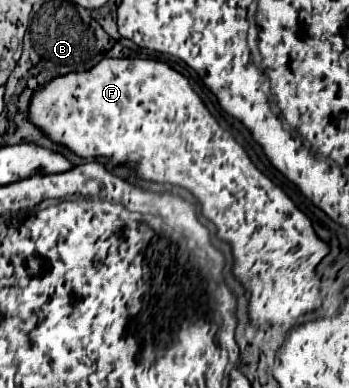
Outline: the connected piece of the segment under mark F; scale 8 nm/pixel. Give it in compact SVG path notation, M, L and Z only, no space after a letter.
M102 59L92 71L52 79L52 83L32 99L32 123L54 143L66 145L78 157L106 157L112 163L128 163L136 167L144 179L180 185L192 191L202 203L204 217L216 225L218 237L232 245L236 261L234 275L252 293L252 323L288 323L322 305L314 269L328 253L328 245L318 239L310 219L294 201L256 169L244 147L206 109L188 79L166 63L154 59Z

